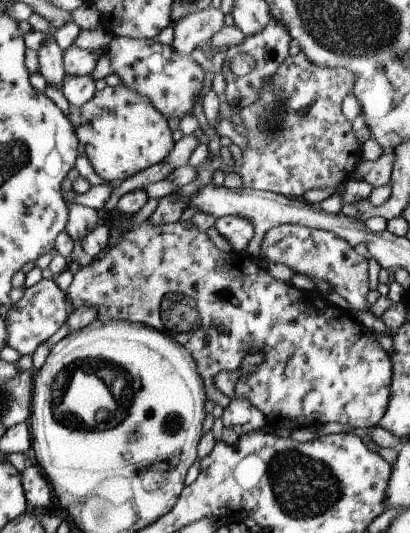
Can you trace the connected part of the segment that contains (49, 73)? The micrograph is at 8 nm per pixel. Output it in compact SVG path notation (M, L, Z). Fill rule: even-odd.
M50 28L47 41L36 51L38 56L37 73L45 80L45 87L61 89L63 83L62 55L63 51L58 48L53 40L54 29Z

